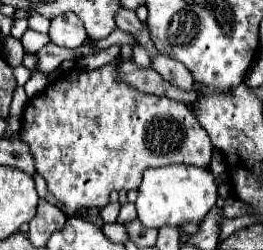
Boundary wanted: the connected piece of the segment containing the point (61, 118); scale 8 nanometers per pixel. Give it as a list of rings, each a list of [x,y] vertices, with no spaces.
[[[119,59],[87,73],[79,69],[61,73],[49,87],[35,95],[23,111],[21,137],[35,155],[37,173],[47,181],[51,195],[63,203],[63,211],[67,215],[73,215],[81,207],[105,207],[109,203],[111,191],[139,189],[143,171],[147,169],[167,167],[175,163],[209,169],[211,163],[213,145],[187,105],[171,101],[167,97],[155,97],[147,93],[141,95],[141,91],[129,85],[119,85],[115,81],[117,63]]]

